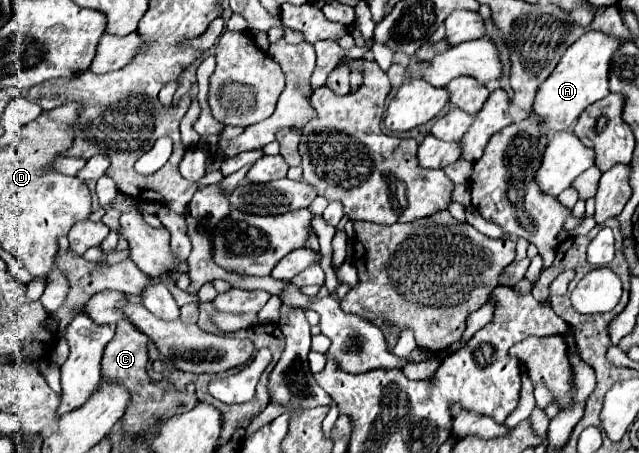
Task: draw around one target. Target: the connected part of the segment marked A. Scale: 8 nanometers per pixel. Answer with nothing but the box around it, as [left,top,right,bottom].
[532,31,620,137]

